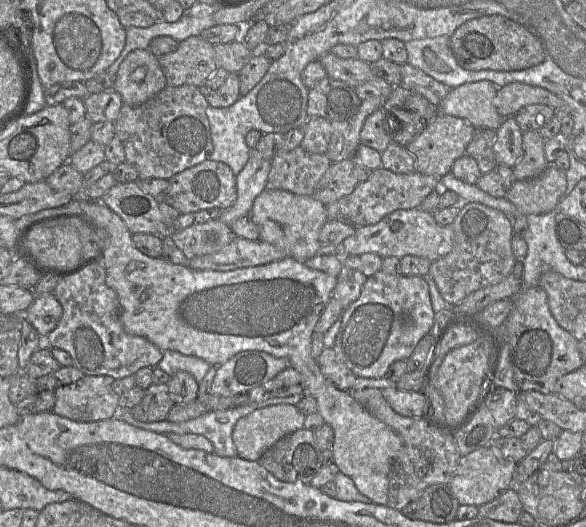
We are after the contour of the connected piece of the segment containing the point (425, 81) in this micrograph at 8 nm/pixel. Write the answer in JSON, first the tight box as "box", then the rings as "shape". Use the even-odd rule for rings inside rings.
{"box":[401,63,452,106],"shape":[[[405,63],[401,67],[401,83],[403,88],[425,97],[435,106],[451,92],[452,88],[428,76],[422,70]]]}

